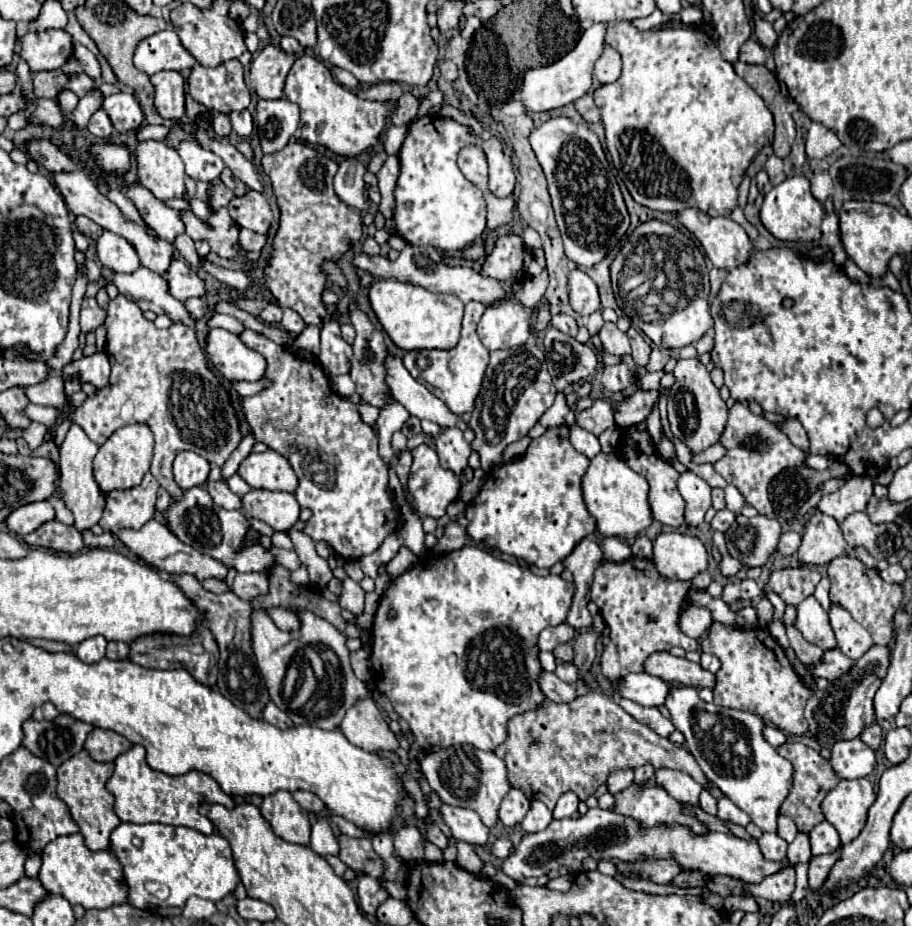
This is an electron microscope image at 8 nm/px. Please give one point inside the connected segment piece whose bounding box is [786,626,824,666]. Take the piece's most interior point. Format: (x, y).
(808, 653)

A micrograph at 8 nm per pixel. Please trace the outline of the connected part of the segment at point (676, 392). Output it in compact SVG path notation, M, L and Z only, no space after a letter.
M698 358L678 360L672 374L676 378L674 386L668 392L668 420L672 434L680 438L692 452L700 452L718 442L728 418L726 402L720 398L720 390L714 386L710 372Z

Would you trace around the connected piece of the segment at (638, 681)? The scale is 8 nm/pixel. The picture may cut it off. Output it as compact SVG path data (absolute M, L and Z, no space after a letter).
M642 672L642 674L628 674L622 680L620 694L640 706L658 708L666 702L666 696L672 692L672 688L676 688L674 682Z

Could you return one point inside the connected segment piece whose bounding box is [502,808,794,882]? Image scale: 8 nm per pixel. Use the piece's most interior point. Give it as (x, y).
(599, 833)

